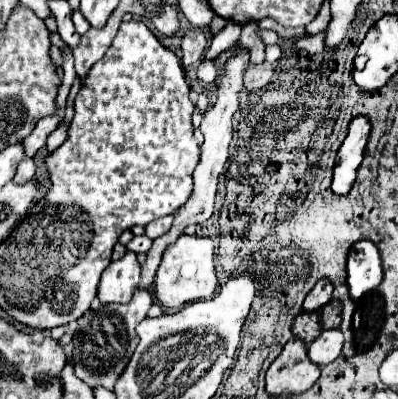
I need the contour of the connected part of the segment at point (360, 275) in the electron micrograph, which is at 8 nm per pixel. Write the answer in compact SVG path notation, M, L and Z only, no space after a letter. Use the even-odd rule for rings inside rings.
M366 239L354 243L348 253L346 271L346 285L352 301L358 301L366 293L378 289L382 281L382 261L376 245Z

